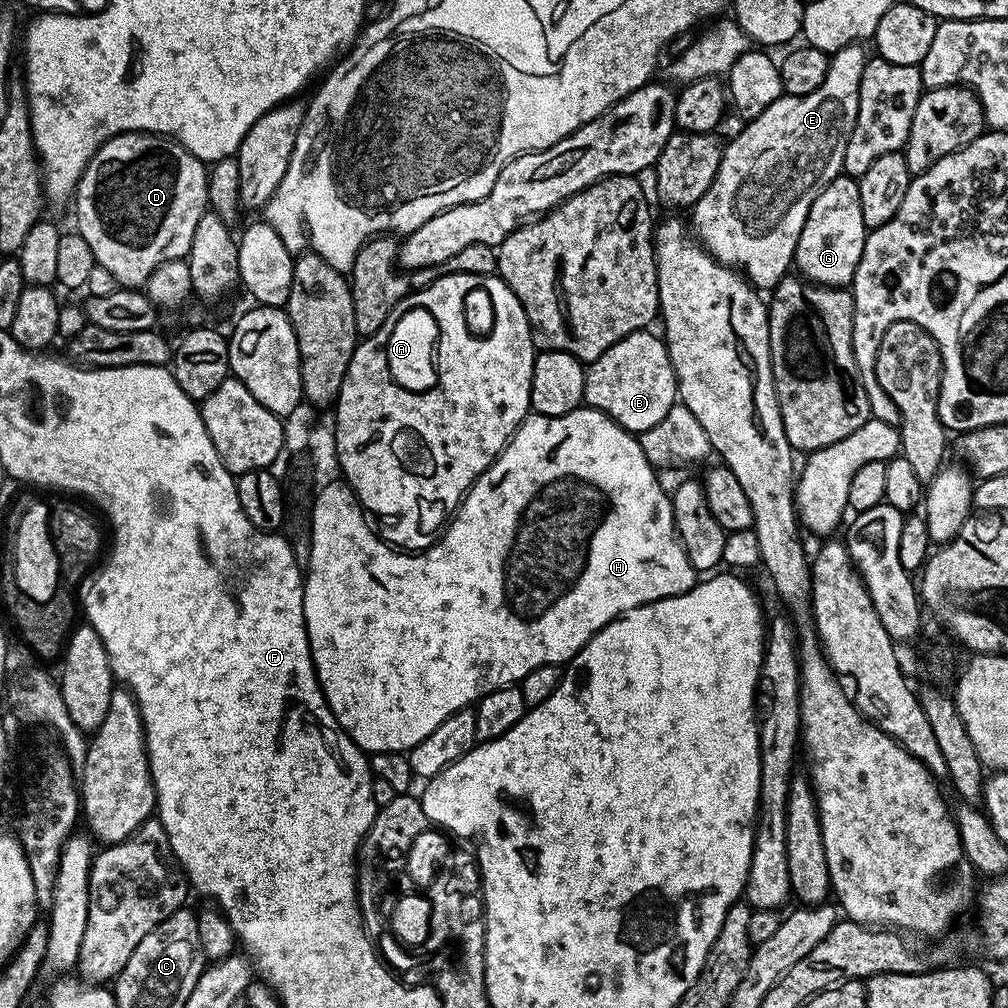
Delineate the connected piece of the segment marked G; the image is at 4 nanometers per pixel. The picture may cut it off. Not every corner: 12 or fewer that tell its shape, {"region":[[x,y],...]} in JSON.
{"region":[[853,177],[814,198],[796,247],[803,279],[851,285],[866,229]]}

